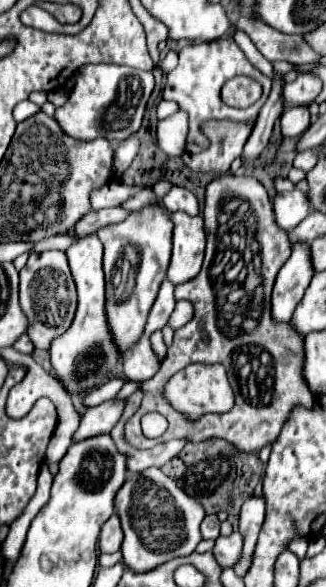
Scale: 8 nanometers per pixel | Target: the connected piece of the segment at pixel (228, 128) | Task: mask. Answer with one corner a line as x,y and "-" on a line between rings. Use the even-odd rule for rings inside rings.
208,120
202,124
202,132
210,138
210,148
198,154
184,154
182,160
196,172
226,174
232,160
242,154
242,148
252,132
252,122
232,120

